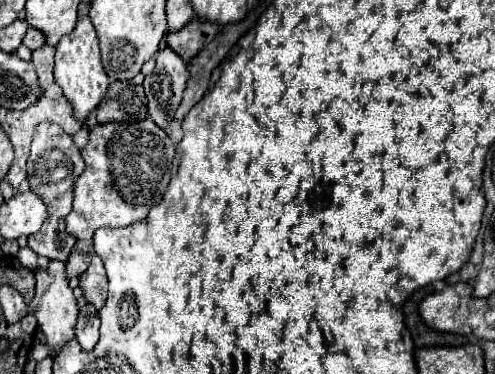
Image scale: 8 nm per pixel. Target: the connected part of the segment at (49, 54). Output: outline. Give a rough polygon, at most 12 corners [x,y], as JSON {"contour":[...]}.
{"contour":[[44,44],[32,52],[40,86],[54,82],[54,46]]}

